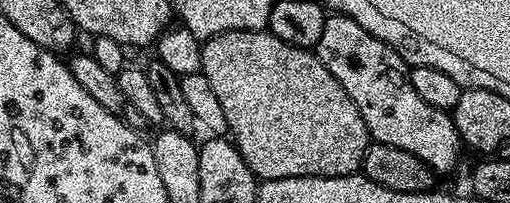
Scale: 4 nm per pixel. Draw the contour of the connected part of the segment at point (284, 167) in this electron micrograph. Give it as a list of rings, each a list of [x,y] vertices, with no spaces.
[[[259,29],[247,31],[227,31],[214,37],[204,38],[201,47],[201,73],[207,75],[219,104],[223,106],[223,115],[227,115],[227,127],[231,134],[231,140],[237,146],[239,155],[251,167],[253,174],[261,181],[274,181],[275,179],[291,179],[292,177],[352,177],[362,172],[365,152],[369,149],[371,138],[367,131],[367,123],[363,123],[363,115],[359,115],[359,107],[351,103],[351,95],[343,91],[339,79],[323,67],[323,63],[317,57],[316,52],[291,47],[291,43],[283,43],[275,34]]]

